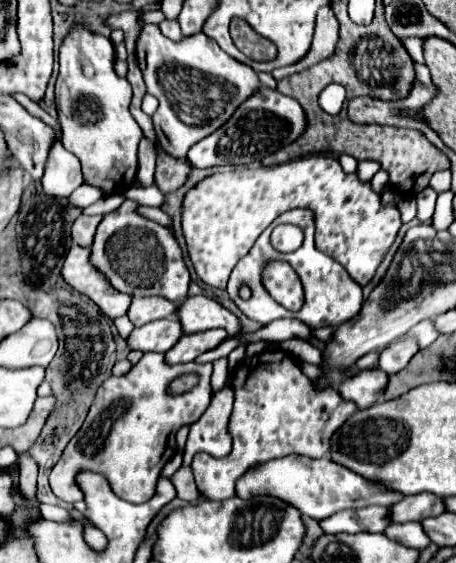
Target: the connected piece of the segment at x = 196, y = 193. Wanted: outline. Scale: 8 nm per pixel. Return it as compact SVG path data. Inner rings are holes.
M313 154L271 168L215 172L183 196L183 236L197 276L207 286L225 288L237 260L279 214L291 208L311 208L315 212L319 218L319 248L345 266L361 286L373 278L401 228L399 210L381 206L381 198L371 190L371 184L363 184L357 174L345 174L339 160L331 156Z

